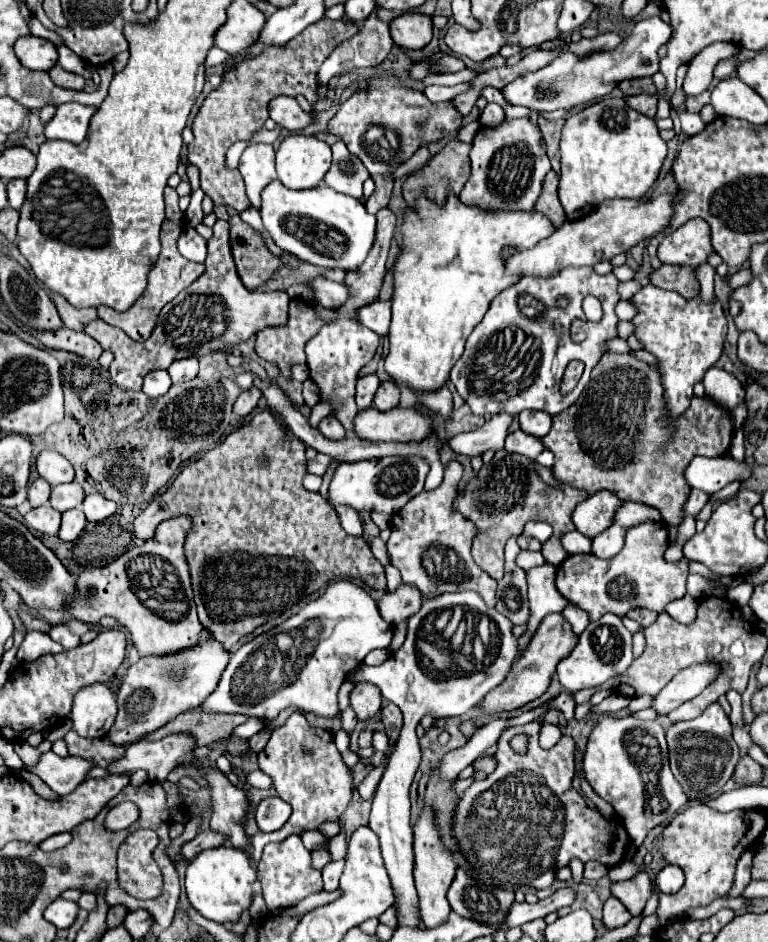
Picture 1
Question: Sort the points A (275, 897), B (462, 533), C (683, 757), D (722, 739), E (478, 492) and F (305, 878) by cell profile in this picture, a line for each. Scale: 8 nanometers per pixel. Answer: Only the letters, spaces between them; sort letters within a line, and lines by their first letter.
A F
B
C D
E

